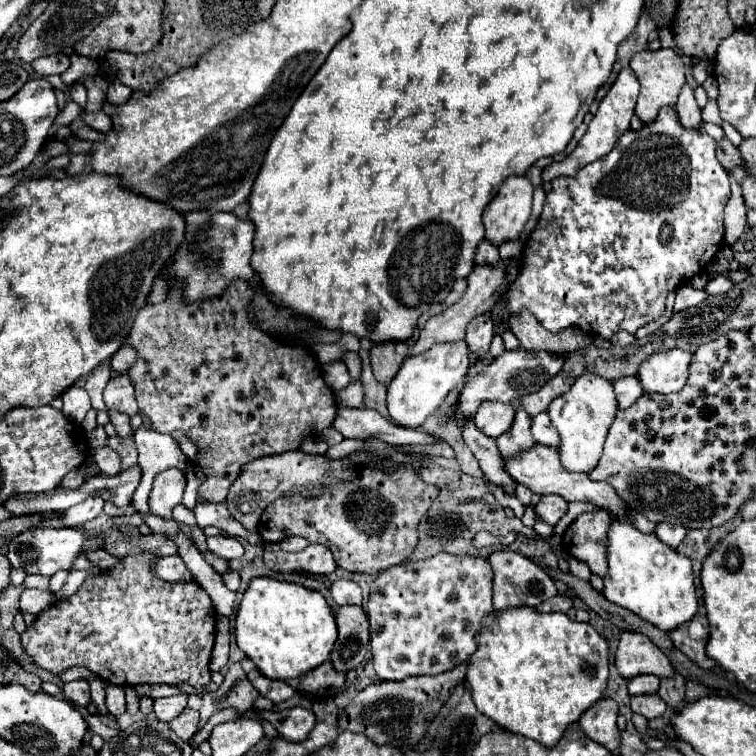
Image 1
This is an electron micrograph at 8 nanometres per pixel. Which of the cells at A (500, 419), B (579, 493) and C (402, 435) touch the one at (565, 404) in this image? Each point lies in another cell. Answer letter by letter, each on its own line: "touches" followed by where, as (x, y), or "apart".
A: apart
B: touches (566, 467)
C: apart

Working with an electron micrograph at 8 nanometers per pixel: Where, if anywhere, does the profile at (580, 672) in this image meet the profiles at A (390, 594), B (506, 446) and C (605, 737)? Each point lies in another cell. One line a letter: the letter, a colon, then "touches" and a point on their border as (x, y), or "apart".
A: touches (478, 633)
B: apart
C: touches (589, 708)

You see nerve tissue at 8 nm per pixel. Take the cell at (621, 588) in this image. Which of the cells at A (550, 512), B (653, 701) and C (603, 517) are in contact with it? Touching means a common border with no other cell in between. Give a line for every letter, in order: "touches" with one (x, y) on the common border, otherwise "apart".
A: apart
B: apart
C: touches (606, 549)

